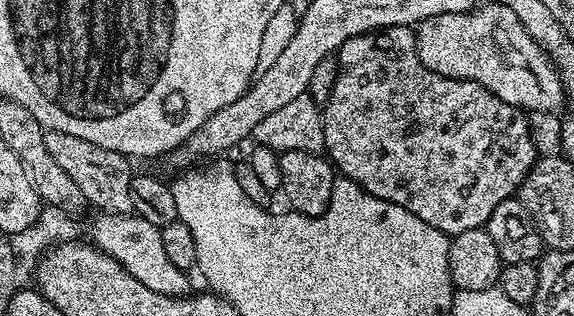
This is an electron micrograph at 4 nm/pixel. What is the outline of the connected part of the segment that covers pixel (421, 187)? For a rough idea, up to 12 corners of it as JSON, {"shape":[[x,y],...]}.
{"shape":[[349,40],[323,112],[342,177],[454,236],[537,161],[528,115]]}

